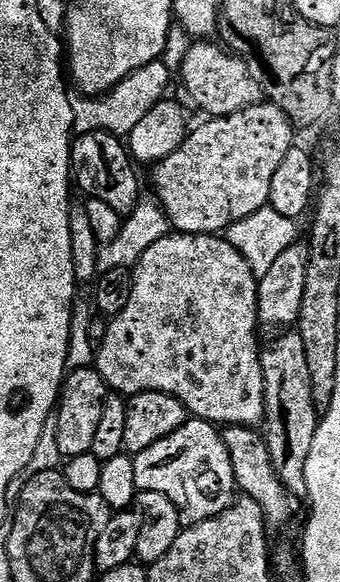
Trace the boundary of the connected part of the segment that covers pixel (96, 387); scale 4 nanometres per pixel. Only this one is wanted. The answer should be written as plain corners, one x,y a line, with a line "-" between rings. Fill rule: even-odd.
99,374
84,376
81,380
65,379
60,389
60,399
56,401
50,418
46,418
46,426
42,430
42,438
38,442
38,450
34,450
34,458
28,463
27,471
52,472
55,468
63,469
69,460
93,451
92,443
100,432
100,423
104,420
104,403
110,397
110,389

